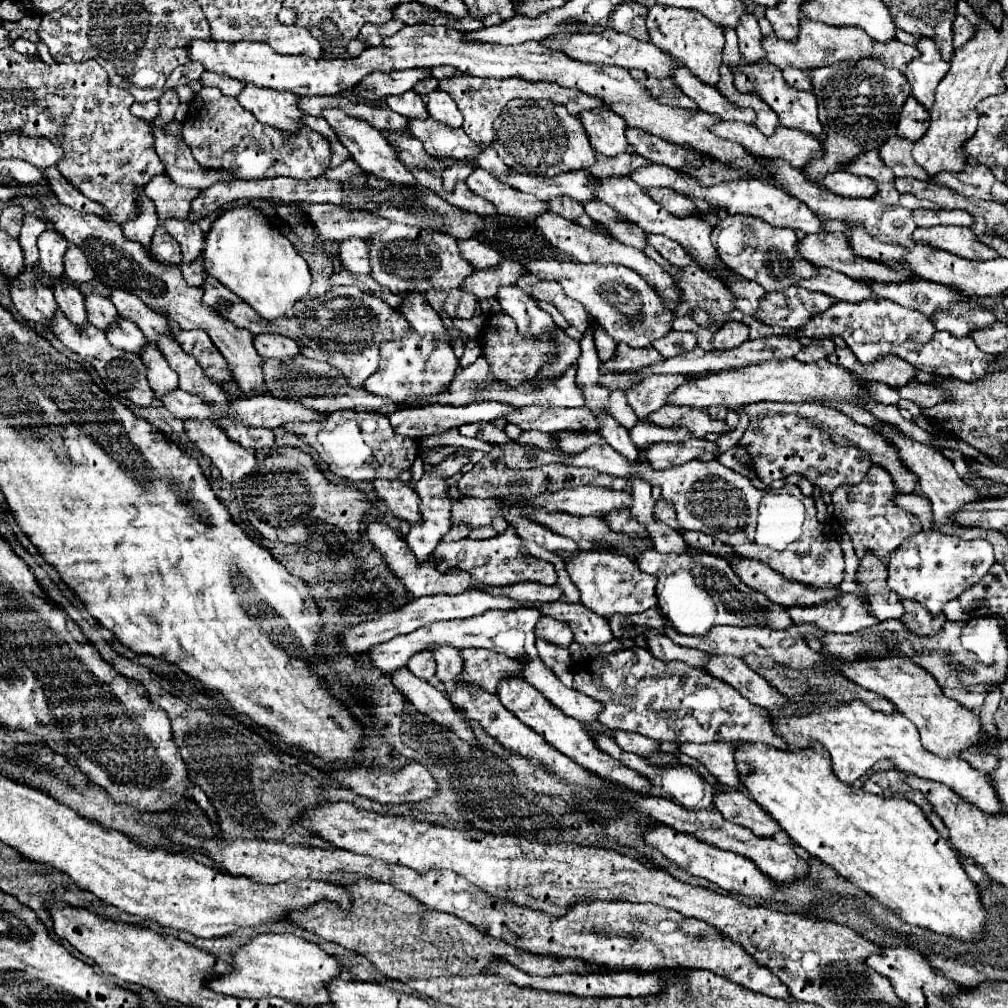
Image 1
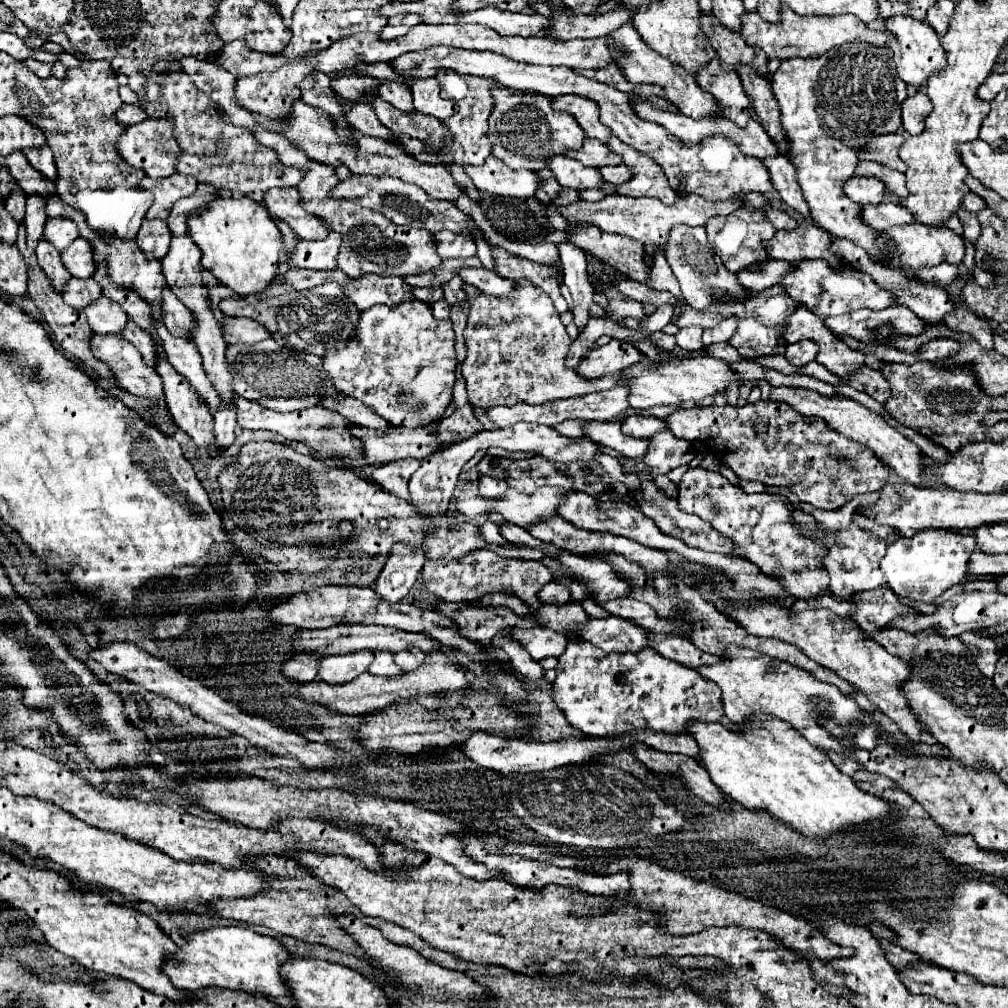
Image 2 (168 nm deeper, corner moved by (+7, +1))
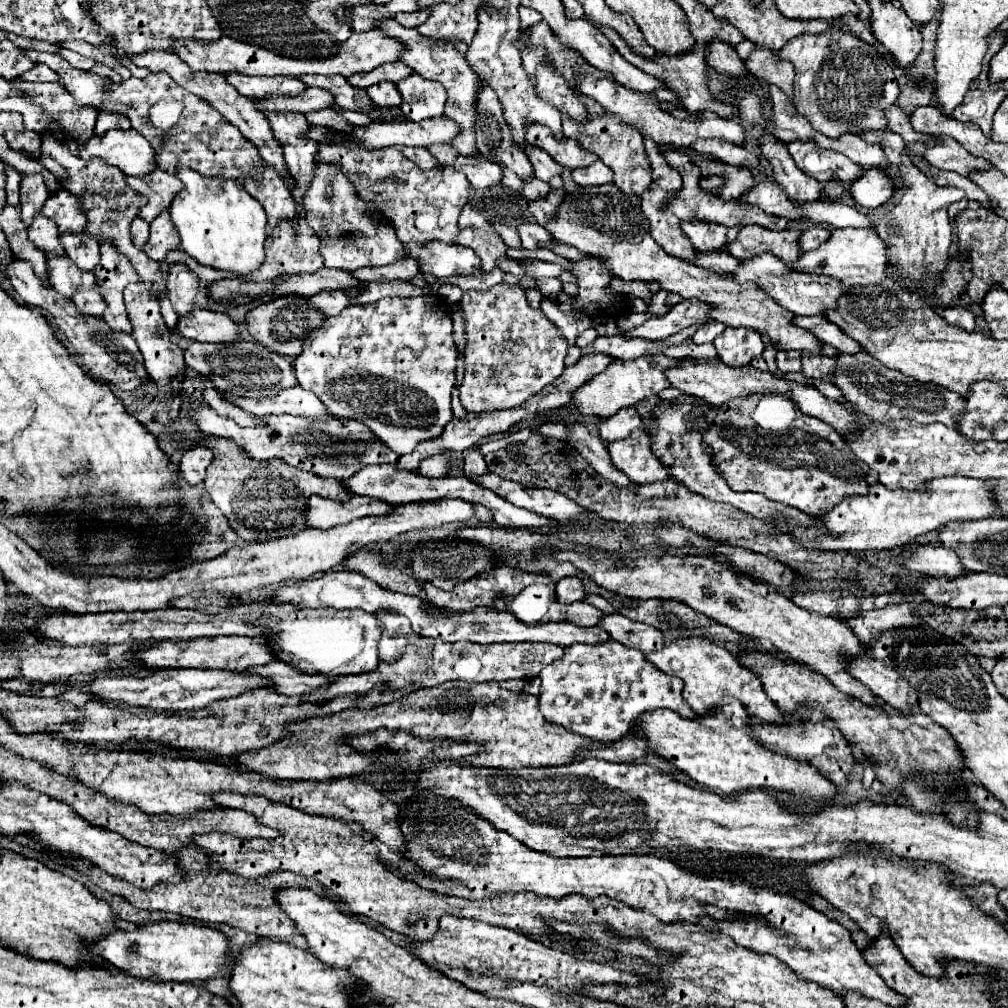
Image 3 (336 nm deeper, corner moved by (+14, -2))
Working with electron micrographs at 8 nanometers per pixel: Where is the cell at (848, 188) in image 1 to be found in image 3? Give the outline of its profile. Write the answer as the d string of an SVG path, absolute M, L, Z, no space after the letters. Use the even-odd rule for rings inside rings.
M868 170L852 182L852 198L864 208L876 208L892 198L896 184L884 170Z

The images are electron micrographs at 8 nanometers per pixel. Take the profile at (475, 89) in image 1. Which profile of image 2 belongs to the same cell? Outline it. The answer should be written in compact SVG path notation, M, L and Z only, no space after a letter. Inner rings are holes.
M441 69L435 79L441 85L441 93L443 97L455 101L457 105L457 113L445 121L447 129L453 133L453 145L447 147L447 153L441 153L441 165L445 169L451 169L453 165L459 167L469 167L469 165L483 165L483 161L491 155L491 143L487 141L487 119L491 115L493 109L493 97L491 91L495 87L499 87L499 83L495 83L495 79L487 79L487 77L477 77L477 75L461 75L455 73L451 69Z

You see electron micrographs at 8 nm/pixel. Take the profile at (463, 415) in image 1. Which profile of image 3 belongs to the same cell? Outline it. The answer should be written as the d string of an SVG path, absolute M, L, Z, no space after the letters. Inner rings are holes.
M294 386L290 390L280 390L274 398L260 398L260 400L254 400L254 398L242 398L242 396L234 396L234 394L228 394L228 392L222 392L220 394L248 410L250 414L256 414L256 416L266 416L266 414L294 414L294 416L324 416L328 414L324 410L324 404L310 392L306 392L304 388L300 386Z

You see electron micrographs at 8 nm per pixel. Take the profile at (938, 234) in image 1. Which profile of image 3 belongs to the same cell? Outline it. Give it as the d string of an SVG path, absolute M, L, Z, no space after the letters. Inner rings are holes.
M840 228L832 230L830 238L816 250L804 252L802 258L794 264L786 264L788 270L800 270L810 274L826 274L836 278L844 288L852 286L866 286L886 280L886 268L888 268L888 248L880 240L880 236L872 230L858 230L858 228Z

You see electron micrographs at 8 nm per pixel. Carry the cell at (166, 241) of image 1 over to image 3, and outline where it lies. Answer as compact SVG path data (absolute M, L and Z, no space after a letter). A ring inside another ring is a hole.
M136 216L132 226L130 226L130 238L132 238L134 246L140 250L144 248L144 242L148 240L148 224L140 216Z

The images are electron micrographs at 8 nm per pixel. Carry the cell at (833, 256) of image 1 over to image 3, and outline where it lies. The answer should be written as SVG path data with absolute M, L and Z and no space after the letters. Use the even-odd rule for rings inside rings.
M744 226L738 232L738 238L726 244L726 250L738 260L748 260L756 254L772 252L778 258L784 258L784 262L796 262L796 258L800 258L798 236L800 230L774 232L764 226Z

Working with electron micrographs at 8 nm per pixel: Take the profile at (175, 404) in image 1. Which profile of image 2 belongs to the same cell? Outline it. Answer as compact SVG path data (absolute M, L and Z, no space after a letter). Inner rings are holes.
M93 335L91 349L95 357L109 363L121 389L143 399L161 401L165 397L159 373L153 367L147 367L139 351L121 335Z

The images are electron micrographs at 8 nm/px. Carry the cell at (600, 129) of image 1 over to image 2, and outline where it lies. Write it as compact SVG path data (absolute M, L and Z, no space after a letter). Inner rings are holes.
M561 95L555 101L551 101L551 105L555 107L555 111L571 113L585 131L585 137L609 143L611 129L599 121L599 105L595 105L591 99L583 99L577 95Z

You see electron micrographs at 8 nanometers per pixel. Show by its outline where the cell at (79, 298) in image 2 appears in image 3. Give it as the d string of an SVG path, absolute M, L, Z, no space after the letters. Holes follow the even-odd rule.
M48 254L46 256L46 266L48 266L50 284L60 294L64 294L66 298L70 298L76 290L92 290L92 288L96 288L96 276L92 272L80 270L66 256Z

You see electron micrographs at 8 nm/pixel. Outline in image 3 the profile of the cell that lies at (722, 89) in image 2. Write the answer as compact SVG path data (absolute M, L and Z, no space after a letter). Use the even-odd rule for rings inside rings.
M598 26L598 30L612 42L612 46L616 48L616 52L624 58L624 60L628 60L630 64L634 64L636 68L640 68L640 70L644 70L644 72L648 72L648 74L652 74L652 76L656 76L656 78L660 78L660 80L664 80L664 82L668 82L668 86L672 88L676 88L676 92L680 92L684 98L682 98L682 102L686 104L686 108L690 108L690 110L710 110L710 112L714 112L714 114L720 114L722 118L736 118L736 108L730 108L730 106L724 106L724 104L718 104L716 100L712 100L712 92L708 90L708 86L706 86L706 62L704 62L704 46L700 46L698 42L694 44L694 48L692 50L688 50L688 52L684 52L684 54L676 54L676 56L670 56L670 54L656 54L654 56L654 60L646 60L646 58L642 58L640 54L636 54L630 46L628 46L628 42L620 36L620 34L616 34L616 30L612 30L612 28L606 28L606 26Z

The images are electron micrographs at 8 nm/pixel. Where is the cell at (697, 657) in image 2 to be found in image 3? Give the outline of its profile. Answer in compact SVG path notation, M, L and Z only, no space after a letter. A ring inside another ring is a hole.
M618 612L614 614L606 614L600 624L598 624L612 640L640 650L640 652L648 652L648 650L660 650L660 646L664 646L664 636L658 628L630 620Z

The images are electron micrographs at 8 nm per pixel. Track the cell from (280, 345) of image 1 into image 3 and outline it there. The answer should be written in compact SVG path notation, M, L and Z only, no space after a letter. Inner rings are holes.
M192 310L178 318L178 336L196 342L230 342L238 336L238 326L228 314L212 310Z

